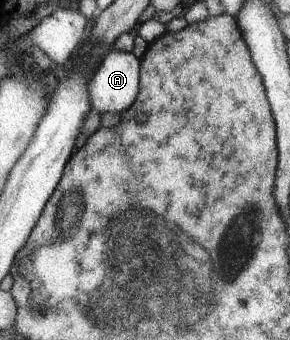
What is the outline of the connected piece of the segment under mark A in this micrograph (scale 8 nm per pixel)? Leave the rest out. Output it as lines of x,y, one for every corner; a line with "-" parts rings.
111,48
89,83
89,105
95,112
121,114
133,101
139,87
140,60
133,53

